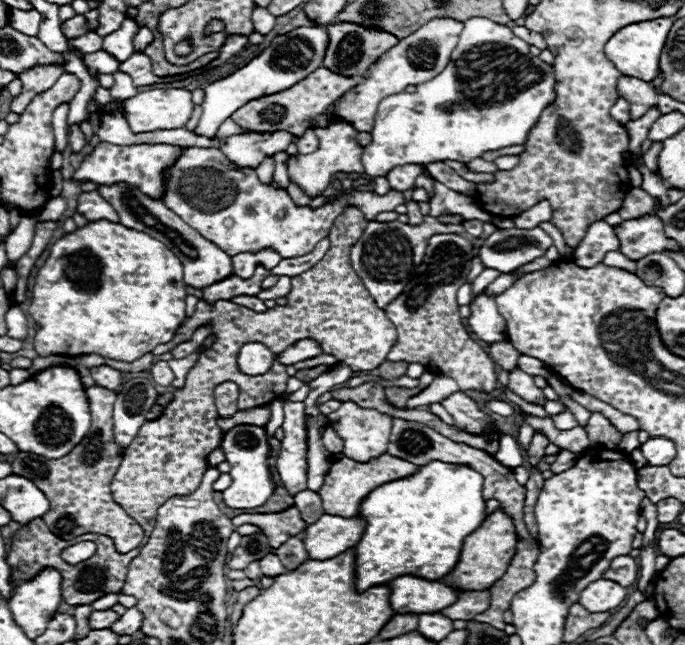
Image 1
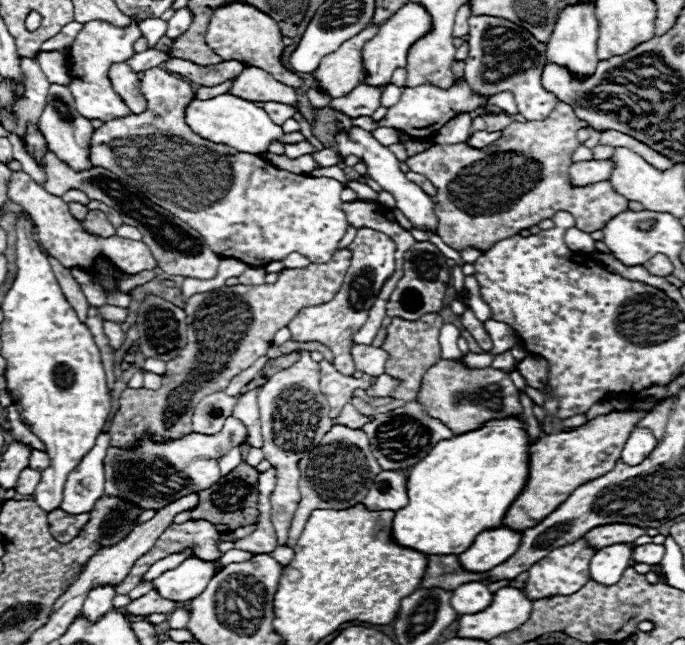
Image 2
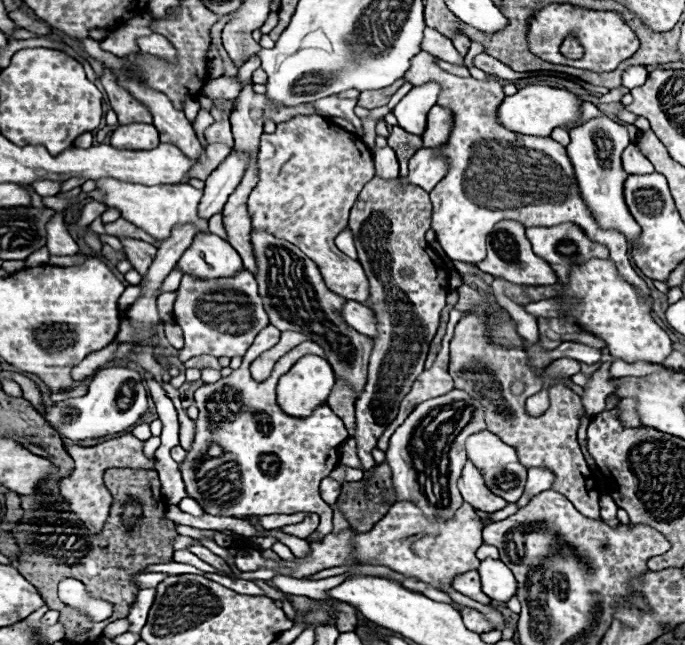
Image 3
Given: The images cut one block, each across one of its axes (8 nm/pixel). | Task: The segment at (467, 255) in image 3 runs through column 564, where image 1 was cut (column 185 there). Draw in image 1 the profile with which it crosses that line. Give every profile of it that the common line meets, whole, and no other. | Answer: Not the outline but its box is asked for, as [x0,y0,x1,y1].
[164,148,406,258]

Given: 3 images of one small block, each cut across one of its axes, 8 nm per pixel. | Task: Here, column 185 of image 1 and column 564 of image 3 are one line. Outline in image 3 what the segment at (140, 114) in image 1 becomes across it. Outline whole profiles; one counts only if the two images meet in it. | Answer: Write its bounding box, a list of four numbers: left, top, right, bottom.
[498,84,582,136]

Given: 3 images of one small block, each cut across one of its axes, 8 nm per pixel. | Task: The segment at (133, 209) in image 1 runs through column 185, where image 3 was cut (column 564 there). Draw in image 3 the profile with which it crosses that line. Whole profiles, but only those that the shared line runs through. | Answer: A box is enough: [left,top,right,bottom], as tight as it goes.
[526,222,608,282]

